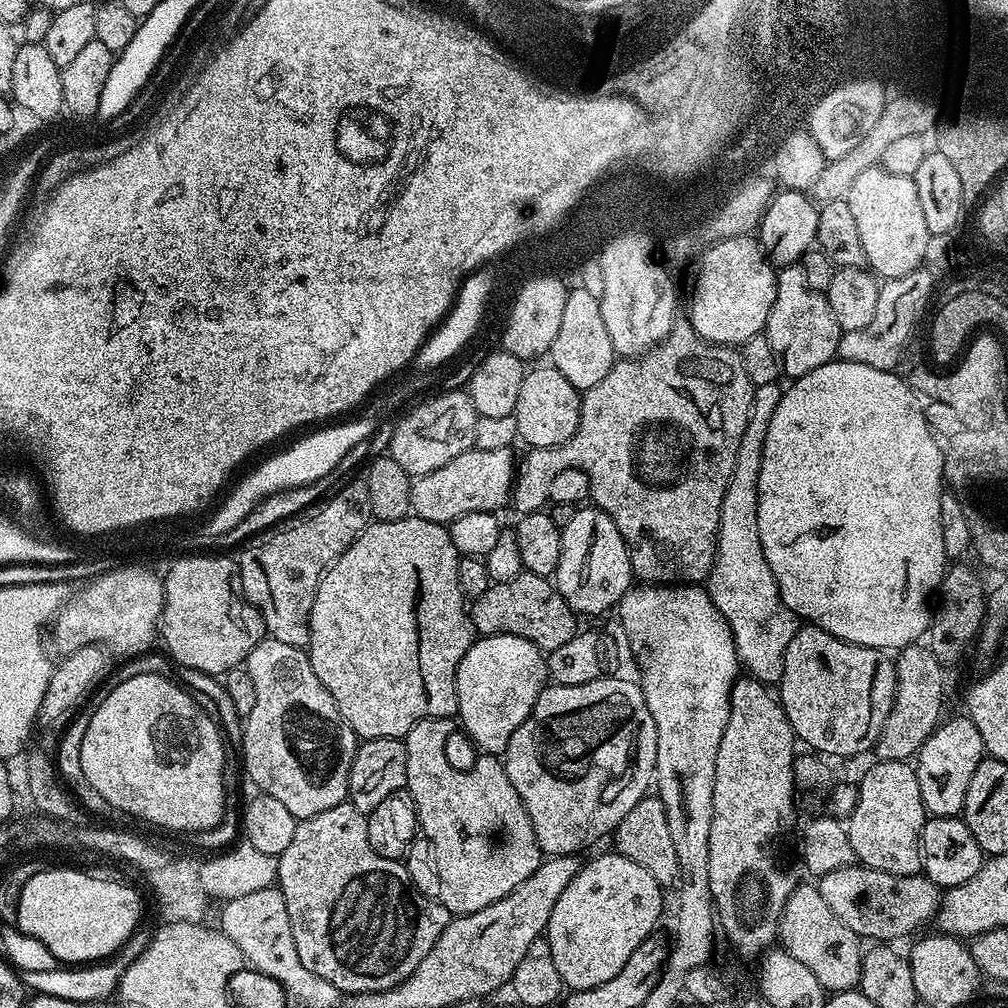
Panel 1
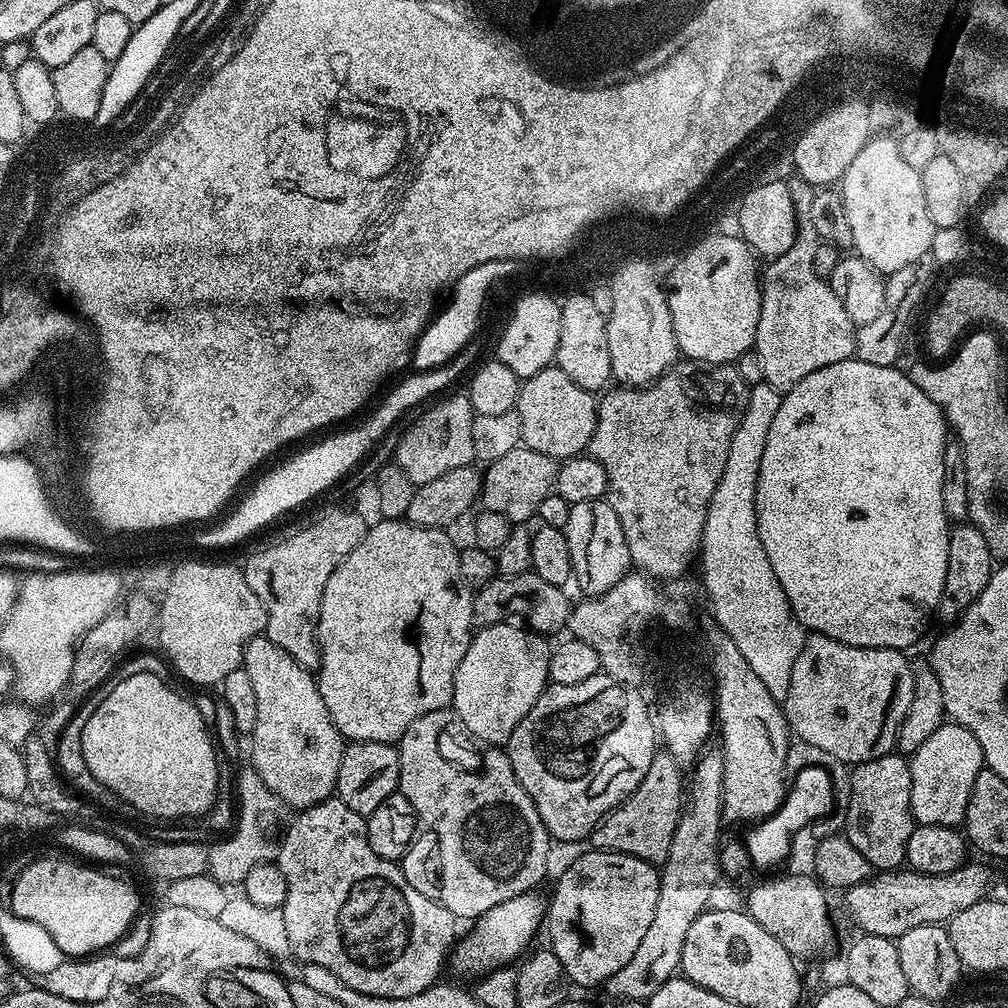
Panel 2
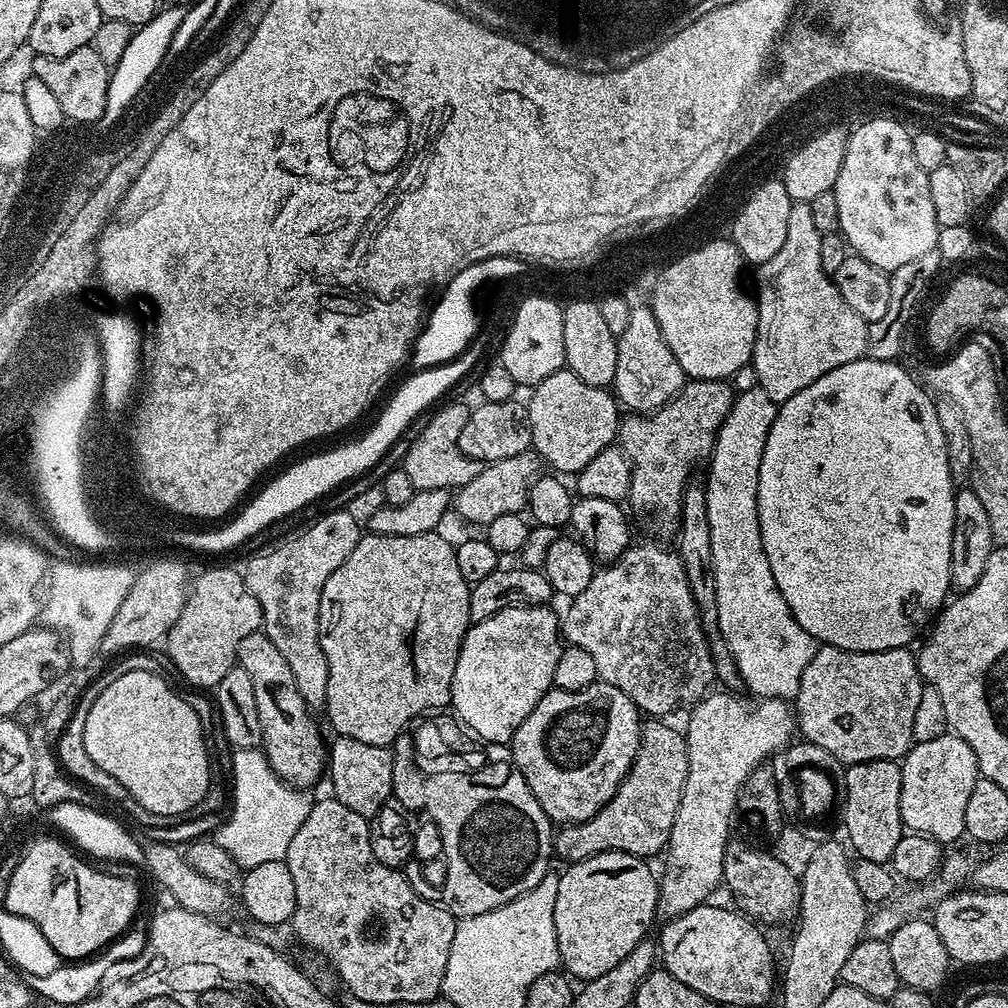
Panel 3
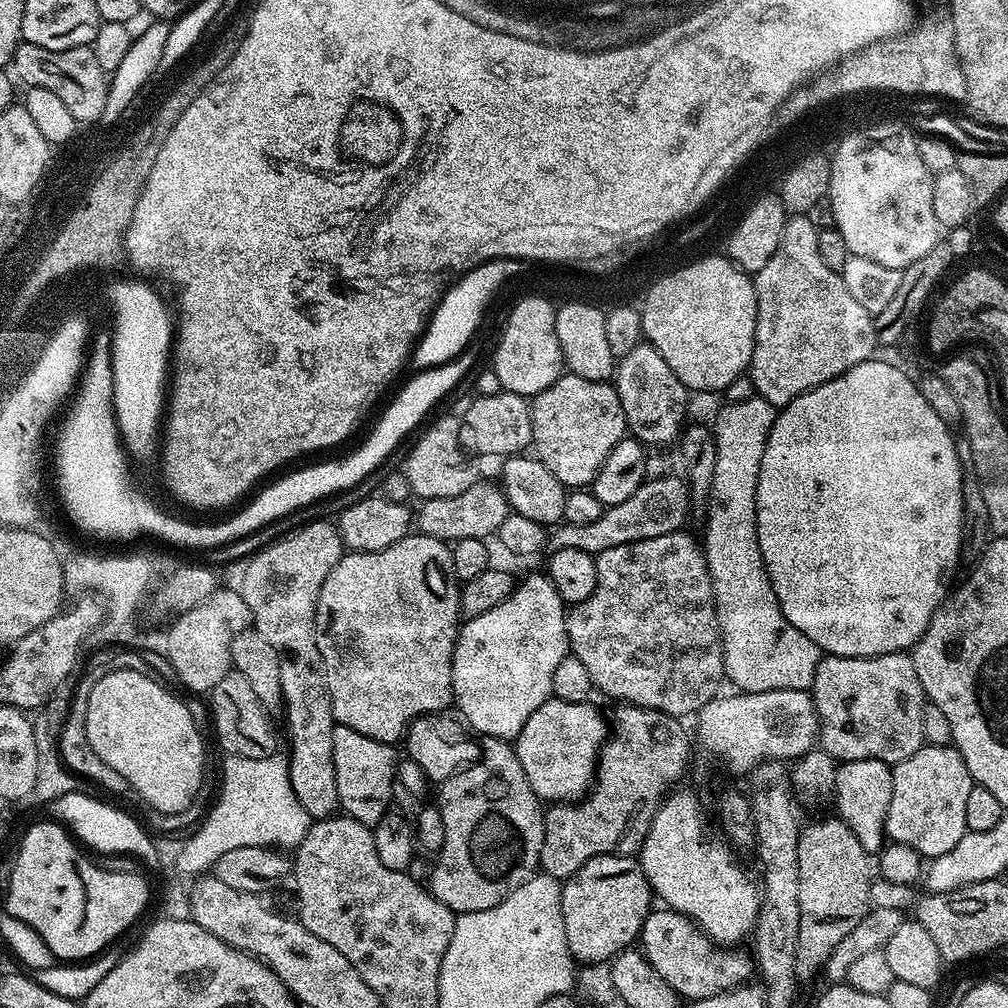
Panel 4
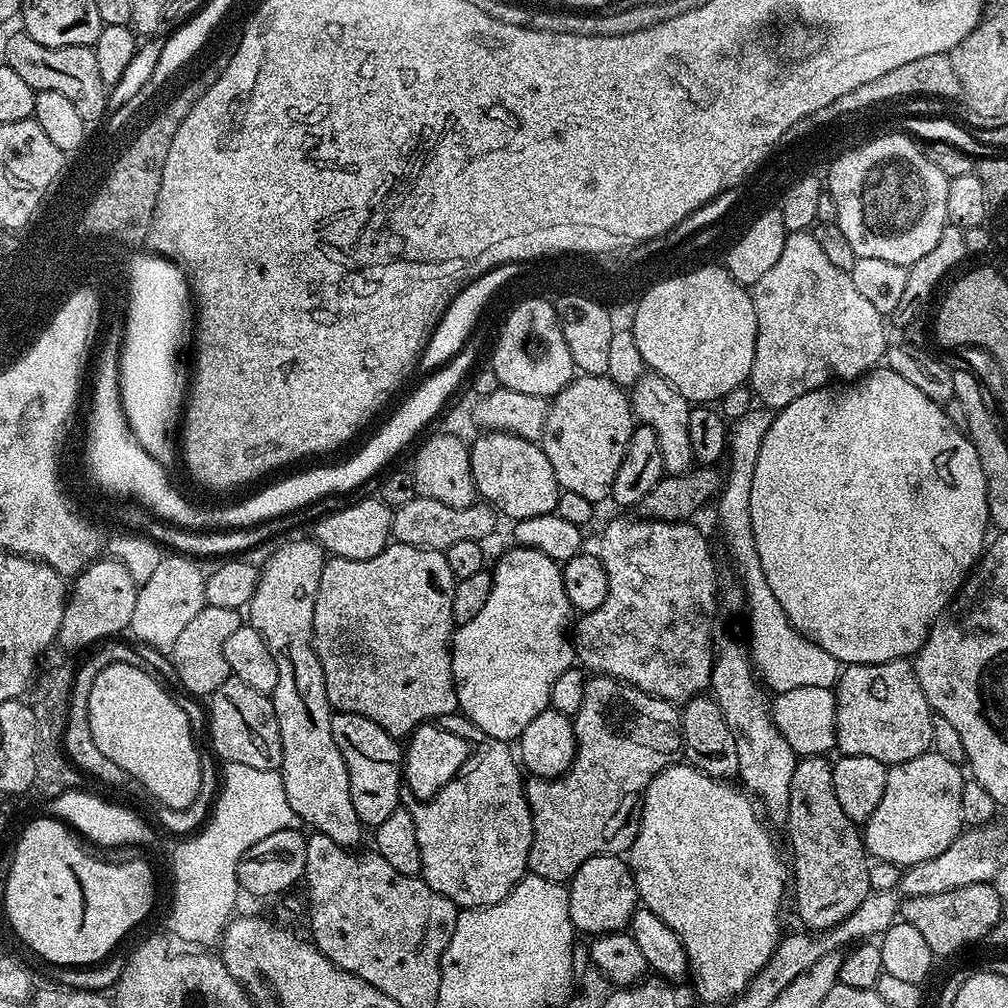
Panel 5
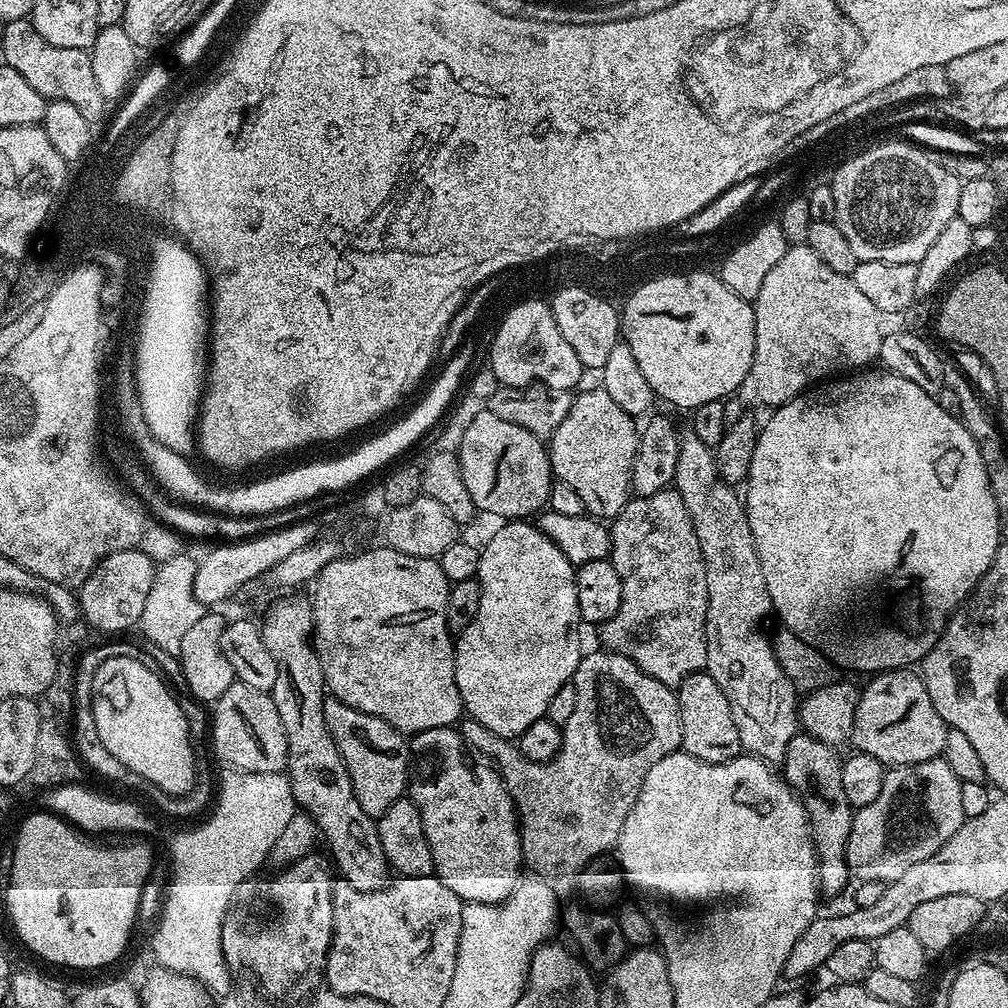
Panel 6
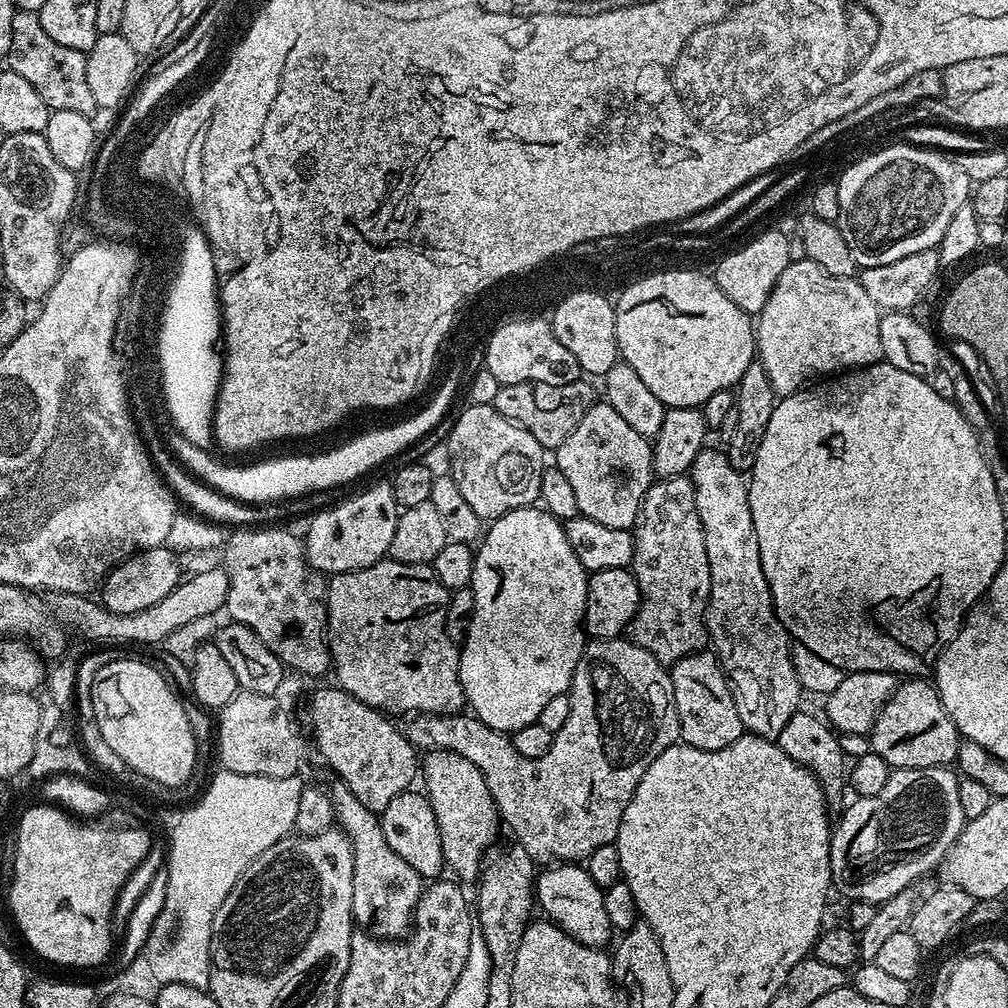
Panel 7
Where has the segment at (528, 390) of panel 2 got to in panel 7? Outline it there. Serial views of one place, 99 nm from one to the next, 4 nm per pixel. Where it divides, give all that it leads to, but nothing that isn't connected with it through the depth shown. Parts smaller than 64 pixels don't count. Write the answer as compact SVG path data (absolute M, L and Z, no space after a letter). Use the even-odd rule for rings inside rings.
M597 402L590 410L586 410L586 414L582 414L582 422L570 430L566 442L554 449L554 456L555 467L566 474L574 489L580 515L611 528L631 529L639 521L647 490L654 483L652 444L649 437L638 434L607 402Z

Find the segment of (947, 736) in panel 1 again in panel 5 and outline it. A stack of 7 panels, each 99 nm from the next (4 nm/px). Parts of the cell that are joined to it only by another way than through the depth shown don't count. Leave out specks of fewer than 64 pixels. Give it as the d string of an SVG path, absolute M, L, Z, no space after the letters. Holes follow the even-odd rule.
M934 750L923 752L918 758L910 758L901 764L888 768L886 790L882 790L882 802L874 809L874 814L864 821L862 835L864 847L872 860L881 860L901 866L911 866L918 862L926 862L942 850L946 850L962 831L962 786L966 776L961 765L950 762L950 758L942 758Z

